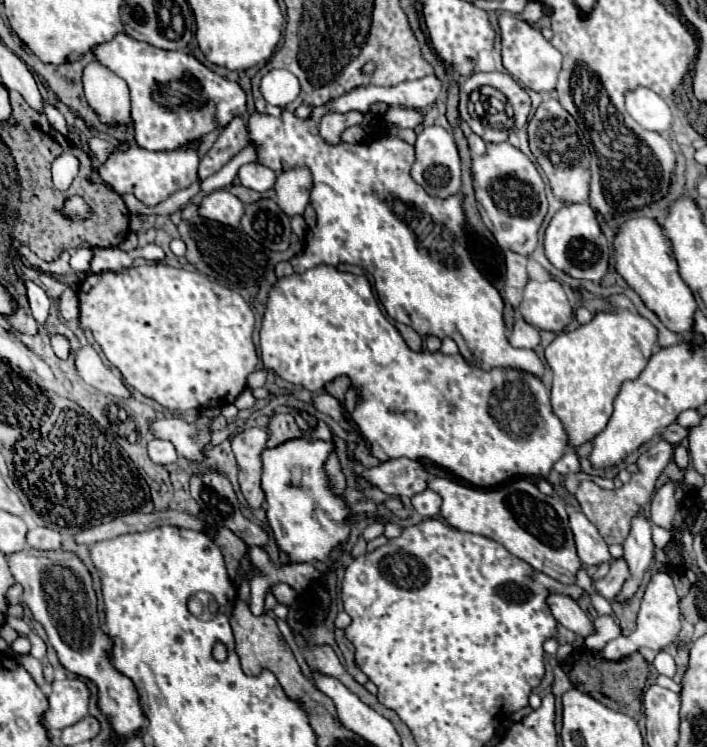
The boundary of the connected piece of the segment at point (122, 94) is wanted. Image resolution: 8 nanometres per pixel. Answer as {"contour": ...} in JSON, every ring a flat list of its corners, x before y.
{"contour":[[89,62,83,70,83,88,91,108,105,124,127,124,131,118,129,88,123,78,99,62]]}

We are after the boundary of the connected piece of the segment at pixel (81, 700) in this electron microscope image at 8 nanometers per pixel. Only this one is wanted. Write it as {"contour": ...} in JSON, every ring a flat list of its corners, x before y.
{"contour":[[79,678,53,680,47,702,49,708,43,714,45,726,49,730,63,730,87,716,89,688]]}

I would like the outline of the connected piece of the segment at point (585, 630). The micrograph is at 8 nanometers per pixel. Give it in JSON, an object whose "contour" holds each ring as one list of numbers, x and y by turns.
{"contour":[[553,594,547,598,547,604,551,606,551,612,555,616,557,622,561,622,565,628,569,628,571,632,575,632,581,638,587,638,589,634,595,632,593,628,593,620,579,608,579,604,575,600,571,600,569,596,561,596,561,594]]}

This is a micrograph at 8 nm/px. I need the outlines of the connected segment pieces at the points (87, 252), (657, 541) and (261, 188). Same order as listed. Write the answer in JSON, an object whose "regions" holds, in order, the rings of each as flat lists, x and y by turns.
{"regions":[[[85,246,85,248,77,248,71,256,71,268,75,272,83,272,83,268,89,268,93,260,93,248]],[[653,526,653,544,655,548,665,548,671,540,671,532,665,530,665,528,659,528,659,526]],[[255,162,243,164,239,168,237,176,239,176,239,180,241,180,243,186,247,186,251,190,257,190,257,192,265,192,265,190,273,188,275,178,277,178,271,168,265,168,265,166,255,164]]]}

